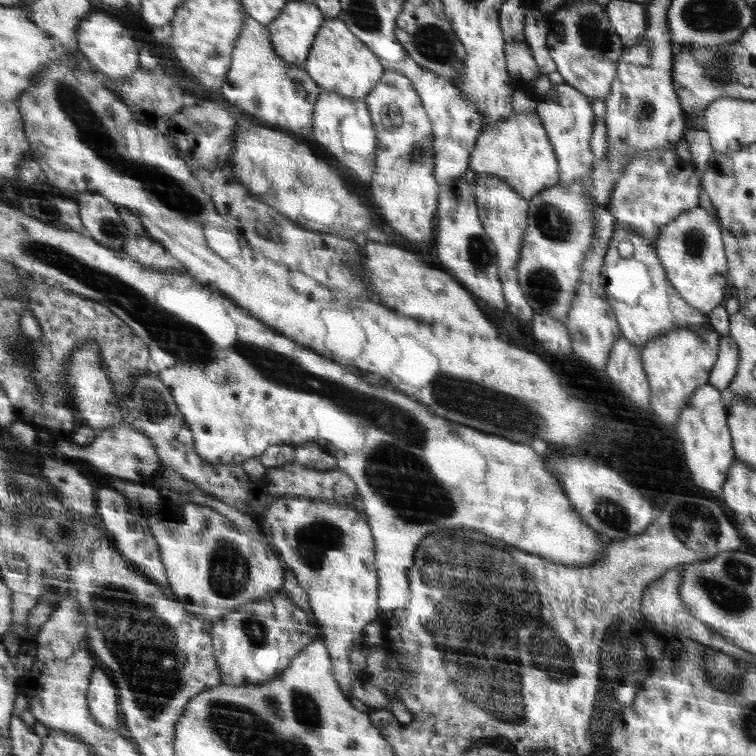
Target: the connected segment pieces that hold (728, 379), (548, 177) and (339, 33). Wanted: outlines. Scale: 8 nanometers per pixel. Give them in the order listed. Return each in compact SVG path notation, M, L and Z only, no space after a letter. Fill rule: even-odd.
M721 337L719 341L719 359L711 372L711 385L719 388L722 392L728 389L728 386L734 380L739 366L739 349L732 337Z
M536 110L508 115L504 122L484 126L479 144L472 151L470 168L477 173L498 175L508 181L526 200L560 182L559 159L547 135L546 126Z
M340 17L326 19L319 31L320 40L316 40L316 48L312 48L312 56L308 56L304 66L316 84L320 84L322 90L353 99L363 99L371 94L385 71L375 53L352 34Z

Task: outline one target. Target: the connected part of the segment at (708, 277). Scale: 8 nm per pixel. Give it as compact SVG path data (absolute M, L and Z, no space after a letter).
M706 202L664 226L662 234L653 244L671 286L688 304L705 314L722 302L722 288L726 286L726 274L729 274L730 267L724 256L720 226L716 222L718 218Z

